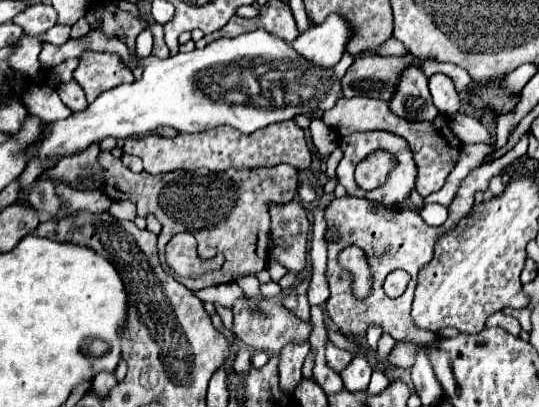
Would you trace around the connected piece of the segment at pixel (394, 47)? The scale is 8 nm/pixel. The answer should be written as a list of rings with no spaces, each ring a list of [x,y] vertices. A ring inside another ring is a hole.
[[[390,37],[386,43],[378,45],[378,47],[374,49],[374,53],[376,53],[376,55],[384,55],[384,57],[386,57],[386,55],[398,55],[398,57],[400,57],[400,55],[406,55],[408,51],[406,51],[406,47],[404,47],[398,39]]]

